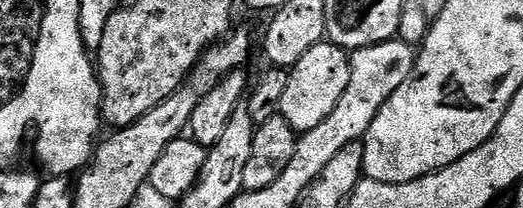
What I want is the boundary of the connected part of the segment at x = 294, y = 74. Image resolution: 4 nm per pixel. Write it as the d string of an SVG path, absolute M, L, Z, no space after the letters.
M323 42L312 46L312 50L308 50L308 54L304 54L304 58L300 58L300 62L296 62L296 66L289 69L290 77L288 87L284 89L284 102L280 114L294 127L295 132L301 134L320 126L320 122L324 122L324 118L328 118L328 114L332 114L332 110L336 110L336 102L340 102L344 90L348 90L350 58L351 53L347 49Z

